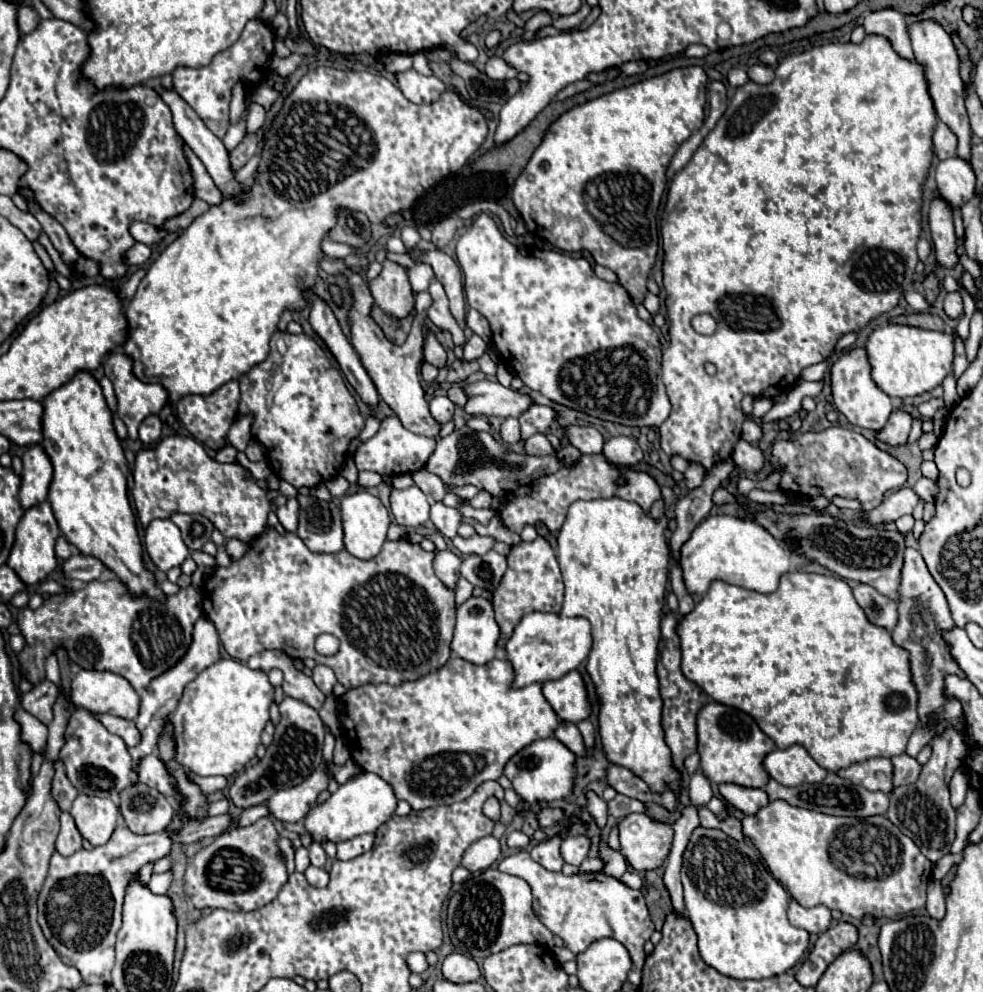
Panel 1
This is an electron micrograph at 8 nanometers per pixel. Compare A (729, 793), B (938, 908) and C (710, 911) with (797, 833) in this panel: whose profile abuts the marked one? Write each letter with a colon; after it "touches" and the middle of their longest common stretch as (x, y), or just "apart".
A: touches (757, 810)
B: touches (925, 894)
C: touches (767, 867)

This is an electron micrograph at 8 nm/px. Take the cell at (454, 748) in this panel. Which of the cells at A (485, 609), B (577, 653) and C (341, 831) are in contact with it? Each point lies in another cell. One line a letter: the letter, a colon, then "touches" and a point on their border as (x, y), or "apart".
A: touches (473, 662)
B: touches (513, 675)
C: touches (385, 781)

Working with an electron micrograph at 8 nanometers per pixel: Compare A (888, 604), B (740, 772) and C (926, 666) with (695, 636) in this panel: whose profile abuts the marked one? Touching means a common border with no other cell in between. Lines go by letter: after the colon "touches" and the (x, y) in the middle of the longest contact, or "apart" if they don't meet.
A: touches (866, 615)
B: touches (750, 716)
C: touches (910, 674)

